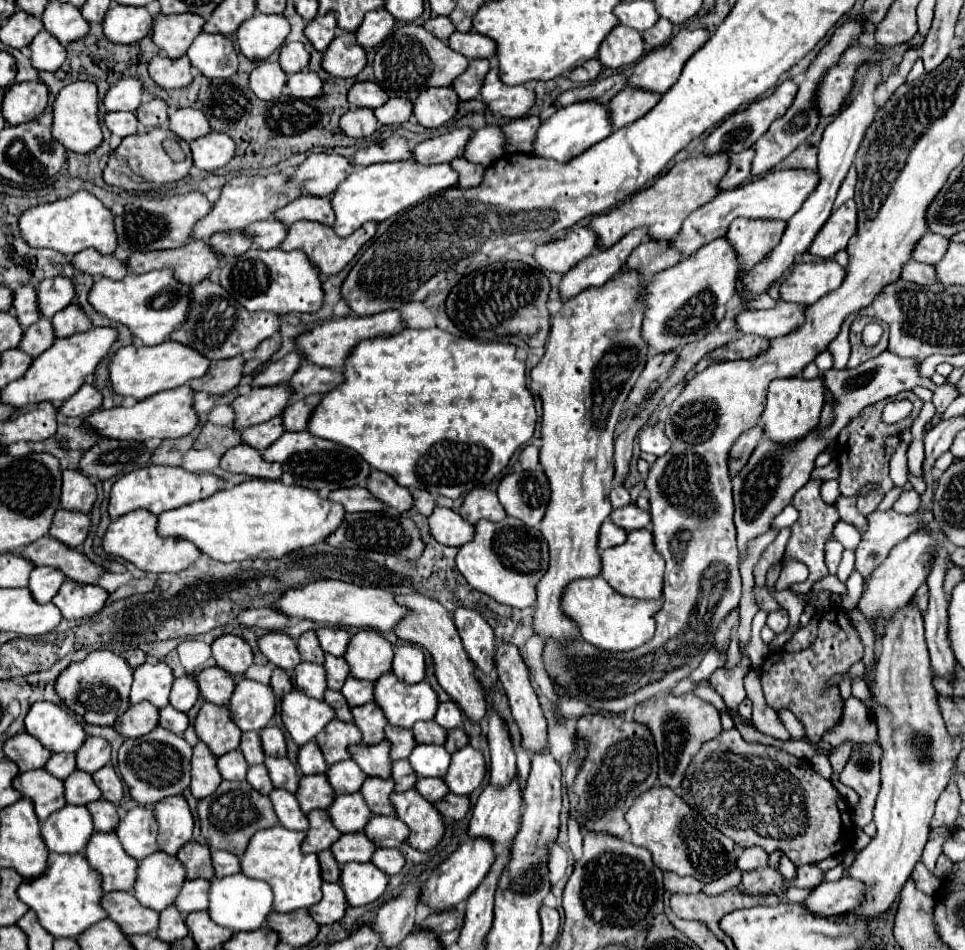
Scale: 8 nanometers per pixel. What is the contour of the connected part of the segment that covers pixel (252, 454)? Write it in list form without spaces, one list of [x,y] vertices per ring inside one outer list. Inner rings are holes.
[[[238,444],[230,448],[224,456],[220,466],[228,472],[242,472],[252,478],[268,478],[278,480],[282,476],[282,466],[276,462],[266,462],[258,450],[248,444]]]

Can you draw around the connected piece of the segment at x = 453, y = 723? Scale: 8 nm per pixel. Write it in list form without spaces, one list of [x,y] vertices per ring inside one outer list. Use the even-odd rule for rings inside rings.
[[[440,702],[436,718],[434,718],[442,728],[450,730],[450,728],[458,728],[462,724],[462,710],[452,702]]]

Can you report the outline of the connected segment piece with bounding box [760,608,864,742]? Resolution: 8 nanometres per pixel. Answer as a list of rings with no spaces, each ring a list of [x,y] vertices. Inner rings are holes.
[[[836,608],[828,612],[828,619],[821,618],[818,625],[818,638],[812,646],[798,654],[788,652],[772,652],[762,664],[762,688],[768,706],[774,710],[788,708],[806,728],[806,734],[812,742],[818,742],[824,732],[832,730],[842,718],[844,700],[840,696],[838,686],[830,686],[830,678],[836,674],[844,674],[848,666],[858,662],[864,654],[864,646],[850,624],[844,610]]]

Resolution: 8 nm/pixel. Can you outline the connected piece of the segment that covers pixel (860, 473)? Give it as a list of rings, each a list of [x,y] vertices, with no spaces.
[[[904,392],[902,398],[908,398],[914,402],[914,410],[912,410],[910,418],[888,426],[882,422],[882,408],[886,406],[886,402],[876,402],[872,406],[866,406],[866,410],[862,410],[862,414],[858,414],[858,418],[852,418],[836,440],[836,458],[838,458],[840,470],[842,470],[840,478],[838,478],[840,494],[842,496],[856,496],[856,490],[862,484],[866,484],[866,482],[878,482],[880,484],[880,490],[876,494],[870,494],[868,498],[858,498],[856,506],[858,506],[858,512],[864,516],[874,512],[876,506],[880,504],[882,496],[894,488],[894,482],[888,476],[888,460],[892,458],[892,454],[896,452],[896,448],[902,440],[902,430],[912,428],[914,420],[918,418],[918,414],[922,410],[922,404],[924,404],[914,392]]]

